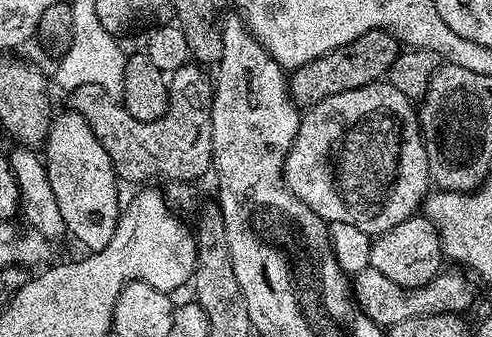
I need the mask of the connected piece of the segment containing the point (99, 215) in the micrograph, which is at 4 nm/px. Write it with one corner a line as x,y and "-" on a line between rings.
65,111
53,118
50,123
50,130
46,136
46,143
44,146
44,160
46,162
46,170
48,171
48,183
52,183
52,191
56,194
56,204
60,207
60,215
64,215
64,223
66,224
67,234
72,238
75,237
80,244
83,245
83,250
98,253
102,249
109,249
114,244
118,236
118,214
120,212
120,201
118,205
118,185
120,186
120,178
115,173
112,167
112,159
108,159
108,151
104,151
104,147
100,143
100,139
96,139
96,135
92,135
92,127
88,122
80,116
80,114
73,111

